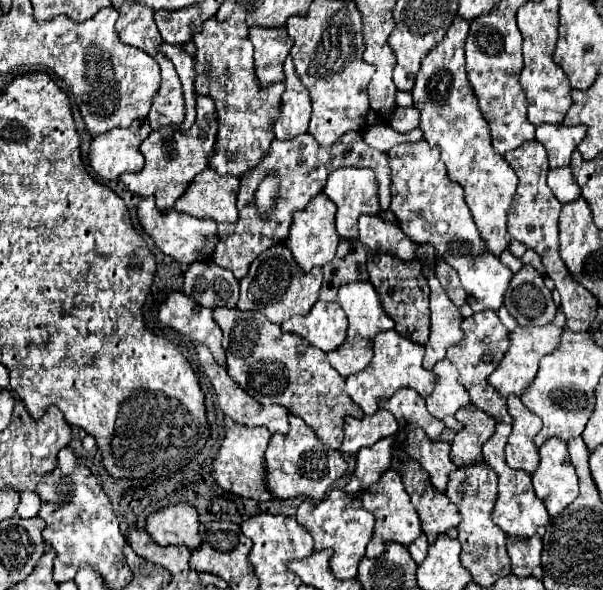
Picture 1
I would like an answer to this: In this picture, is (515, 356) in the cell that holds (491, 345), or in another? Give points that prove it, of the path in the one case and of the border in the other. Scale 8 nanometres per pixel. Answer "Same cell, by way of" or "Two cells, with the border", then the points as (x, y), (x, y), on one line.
Two cells, with the border (506, 397), (502, 397), (497, 392), (497, 389), (488, 383), (488, 377), (495, 371), (497, 364), (503, 359), (505, 352), (508, 350), (508, 333)

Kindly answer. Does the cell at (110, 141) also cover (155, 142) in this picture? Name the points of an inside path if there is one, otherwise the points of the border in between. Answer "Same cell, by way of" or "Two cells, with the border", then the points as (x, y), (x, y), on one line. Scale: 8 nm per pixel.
Two cells, with the border (118, 180), (121, 174), (139, 172), (143, 168), (145, 157), (141, 154), (139, 146), (152, 131)

